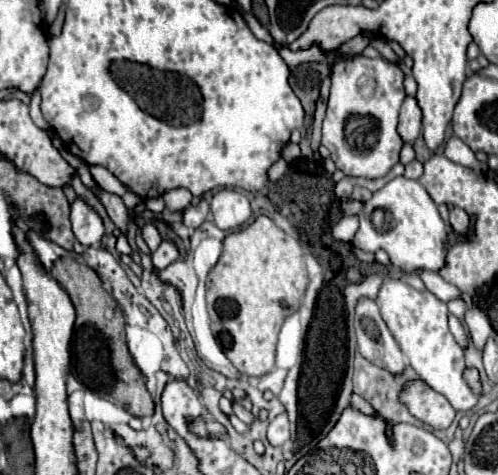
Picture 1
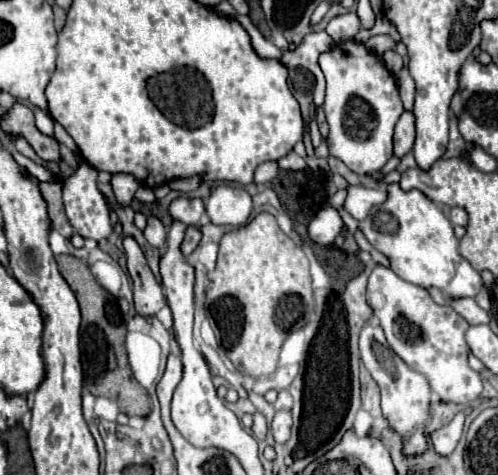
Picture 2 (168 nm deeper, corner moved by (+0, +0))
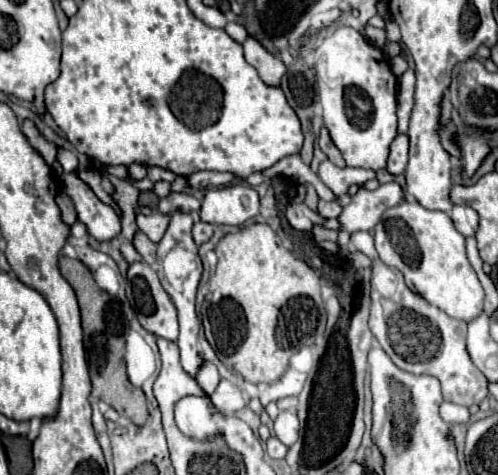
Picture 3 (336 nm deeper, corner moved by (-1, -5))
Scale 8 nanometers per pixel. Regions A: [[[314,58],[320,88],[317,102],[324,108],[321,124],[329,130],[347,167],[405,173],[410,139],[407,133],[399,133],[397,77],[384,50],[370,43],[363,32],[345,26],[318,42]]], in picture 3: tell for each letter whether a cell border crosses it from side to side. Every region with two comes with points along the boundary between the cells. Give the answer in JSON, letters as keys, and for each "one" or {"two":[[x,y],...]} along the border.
{"A":{"two":[[399,133],[389,144],[386,168]]}}

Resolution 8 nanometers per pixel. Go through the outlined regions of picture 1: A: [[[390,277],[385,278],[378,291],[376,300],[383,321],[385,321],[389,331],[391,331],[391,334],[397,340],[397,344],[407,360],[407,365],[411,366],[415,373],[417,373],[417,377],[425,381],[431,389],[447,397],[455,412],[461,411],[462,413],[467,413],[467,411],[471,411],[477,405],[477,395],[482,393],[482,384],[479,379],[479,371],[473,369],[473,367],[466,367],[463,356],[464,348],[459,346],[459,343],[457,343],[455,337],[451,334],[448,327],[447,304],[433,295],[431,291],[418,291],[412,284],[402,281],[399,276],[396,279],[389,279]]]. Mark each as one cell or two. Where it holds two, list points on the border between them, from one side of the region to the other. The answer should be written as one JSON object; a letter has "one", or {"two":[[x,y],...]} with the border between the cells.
{"A":{"two":[[466,367],[462,372],[462,378],[476,395]]}}

